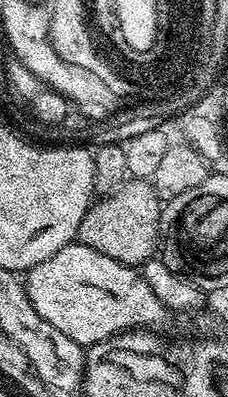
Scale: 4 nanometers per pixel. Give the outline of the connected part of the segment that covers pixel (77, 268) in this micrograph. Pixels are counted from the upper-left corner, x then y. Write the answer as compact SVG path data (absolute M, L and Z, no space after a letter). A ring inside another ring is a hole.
M78 241L66 244L58 249L58 253L54 253L54 257L46 257L46 261L34 265L26 273L23 285L30 305L37 310L38 316L50 321L59 332L66 333L84 349L122 331L160 329L156 327L162 326L170 314L169 308L156 296L154 289L146 285L143 274L137 268L114 261L114 257L106 257L106 253L98 253L98 249L90 249Z

